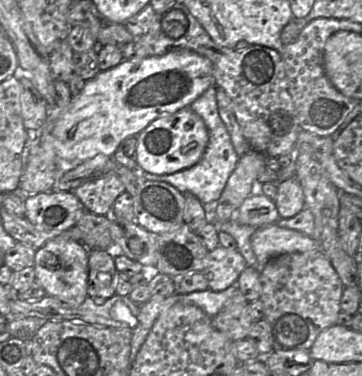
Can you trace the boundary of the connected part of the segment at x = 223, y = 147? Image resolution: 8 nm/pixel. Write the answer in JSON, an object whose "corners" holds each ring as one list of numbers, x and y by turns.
{"corners":[[212,84,202,95,189,105,191,109,203,119,209,134,206,150,202,158,195,165,171,174,159,175,149,173,138,167,134,156,125,155,123,152,124,142,119,145,114,153,114,160,118,164,135,170,138,175,144,177,145,180,166,182,174,186,181,193,191,193,196,196,202,204,218,201,230,175,237,165,239,157,232,145,226,126,220,118,217,106,216,88,216,85]]}

